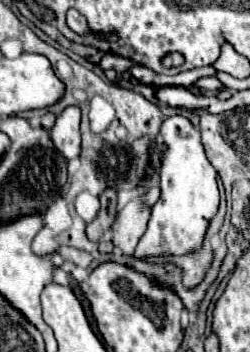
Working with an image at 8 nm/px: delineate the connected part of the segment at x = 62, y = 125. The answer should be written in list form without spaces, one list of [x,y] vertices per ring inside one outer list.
[[[69,106],[57,118],[53,132],[51,132],[51,140],[53,140],[55,148],[65,156],[67,162],[77,160],[79,154],[81,154],[79,120],[81,120],[81,110],[75,108],[75,106]]]

